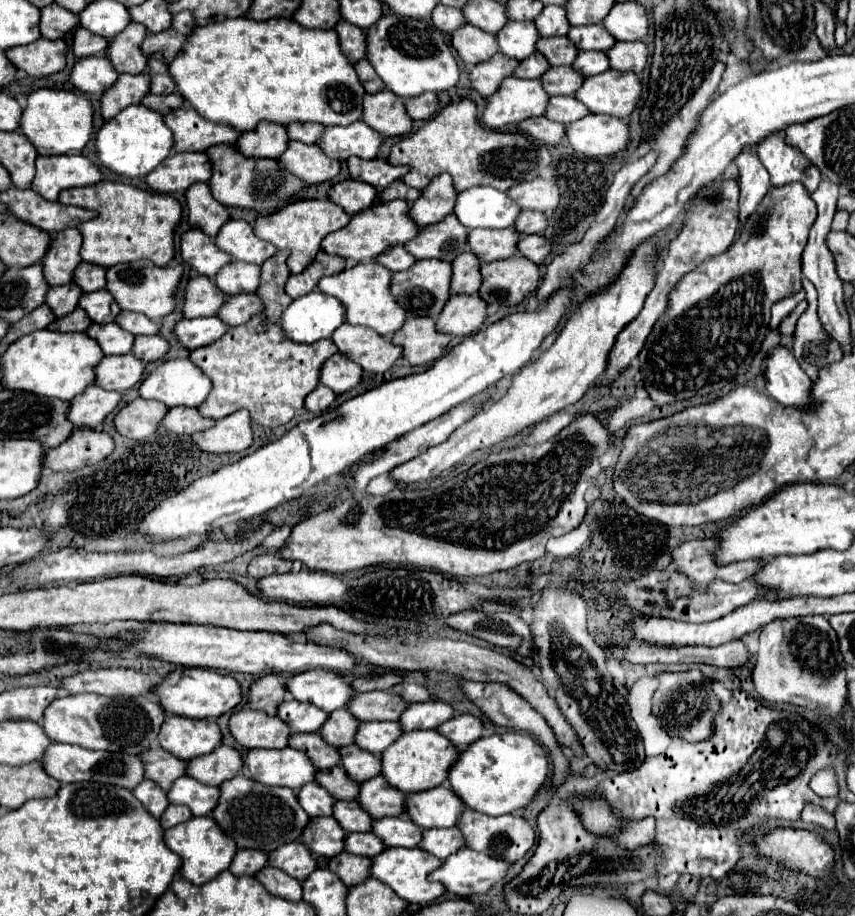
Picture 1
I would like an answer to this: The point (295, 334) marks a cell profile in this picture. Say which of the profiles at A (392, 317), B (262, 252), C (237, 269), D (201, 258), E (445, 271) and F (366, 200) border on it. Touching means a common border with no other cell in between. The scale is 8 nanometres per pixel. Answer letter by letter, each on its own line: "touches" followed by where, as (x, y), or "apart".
A: touches (337, 299)
B: apart
C: apart
D: apart
E: apart
F: apart

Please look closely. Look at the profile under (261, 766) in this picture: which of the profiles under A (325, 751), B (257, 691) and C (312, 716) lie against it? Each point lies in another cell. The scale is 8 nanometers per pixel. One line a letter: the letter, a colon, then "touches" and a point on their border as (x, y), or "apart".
A: touches (307, 756)
B: apart
C: apart

